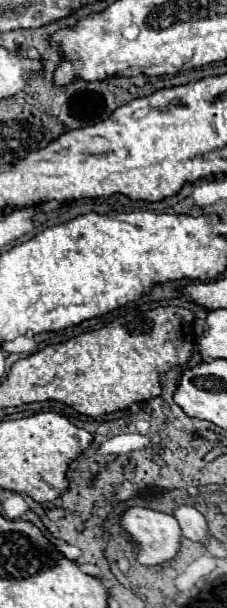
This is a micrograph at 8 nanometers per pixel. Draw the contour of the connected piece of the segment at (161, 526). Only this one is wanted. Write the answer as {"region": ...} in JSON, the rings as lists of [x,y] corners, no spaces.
{"region":[[[131,507],[123,513],[121,525],[139,545],[141,565],[159,565],[177,557],[183,533],[173,515]]]}

